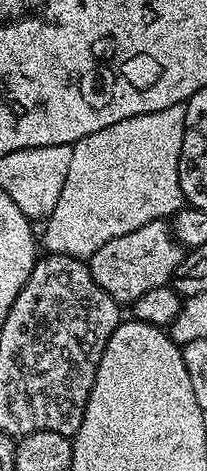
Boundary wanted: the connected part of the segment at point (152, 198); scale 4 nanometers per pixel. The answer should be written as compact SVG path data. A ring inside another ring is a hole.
M173 104L173 108L161 108L161 112L145 112L141 116L129 116L129 120L117 120L101 132L93 132L71 146L73 161L65 175L65 188L61 188L61 200L57 208L45 220L47 226L41 230L41 246L47 254L67 254L71 258L90 260L109 240L137 232L150 222L170 219L184 209L185 199L179 183L179 157L181 140L185 132L184 104Z

